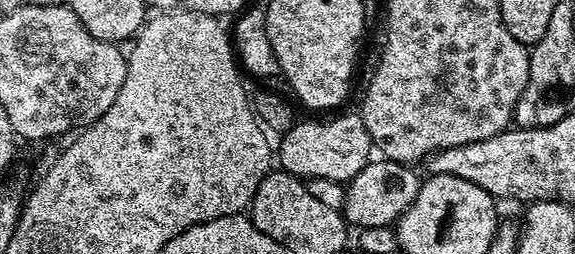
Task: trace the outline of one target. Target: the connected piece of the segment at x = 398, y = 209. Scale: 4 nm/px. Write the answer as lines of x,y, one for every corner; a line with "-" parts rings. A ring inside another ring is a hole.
376,158
367,162
350,182
346,184
344,205
341,214
352,228
381,225
389,227
399,222
399,218
413,205
419,192
421,175
414,166
394,163
392,159
-
377,160
377,161
376,161

